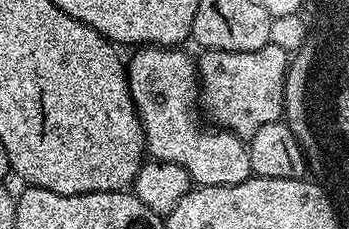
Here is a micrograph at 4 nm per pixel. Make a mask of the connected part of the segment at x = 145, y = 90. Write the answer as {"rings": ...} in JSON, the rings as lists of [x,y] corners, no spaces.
{"rings":[[[140,47],[133,52],[136,54],[132,58],[127,58],[128,86],[144,128],[147,156],[153,161],[178,163],[178,167],[184,167],[197,186],[230,187],[234,183],[242,183],[247,177],[253,176],[248,146],[227,129],[203,129],[196,122],[196,117],[192,114],[192,100],[195,102],[198,97],[198,65],[184,51],[180,47]]]}

